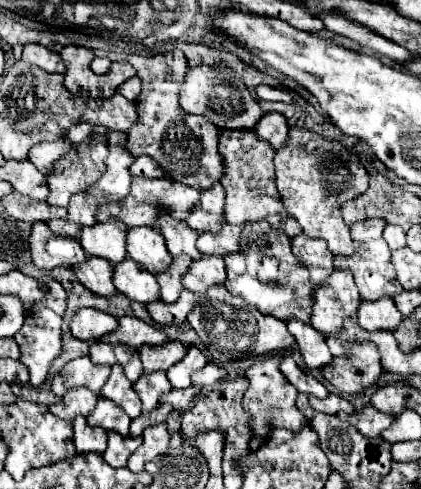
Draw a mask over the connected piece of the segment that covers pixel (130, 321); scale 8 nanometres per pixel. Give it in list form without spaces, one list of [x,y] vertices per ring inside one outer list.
[[[123,316],[119,318],[119,328],[115,332],[111,332],[109,336],[101,338],[103,342],[109,344],[125,344],[131,348],[139,348],[143,344],[163,344],[167,340],[165,332],[161,328],[149,326],[143,320],[131,318],[131,316]]]

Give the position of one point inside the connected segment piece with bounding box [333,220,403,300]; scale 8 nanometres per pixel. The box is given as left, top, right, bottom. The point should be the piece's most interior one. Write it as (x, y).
(371, 265)

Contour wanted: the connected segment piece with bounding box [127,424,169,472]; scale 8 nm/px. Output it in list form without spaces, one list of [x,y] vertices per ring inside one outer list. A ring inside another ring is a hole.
[[[157,424],[157,426],[149,426],[143,432],[143,444],[141,448],[137,448],[137,452],[133,452],[133,456],[129,458],[129,470],[133,472],[143,472],[145,462],[165,454],[169,448],[169,432],[165,424]]]

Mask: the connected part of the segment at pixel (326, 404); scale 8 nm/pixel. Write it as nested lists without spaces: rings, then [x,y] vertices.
[[[329,394],[327,398],[317,398],[317,396],[309,396],[309,404],[313,410],[323,412],[323,414],[339,414],[339,412],[347,412],[351,414],[355,408],[351,406],[351,402],[347,402],[341,396]]]

